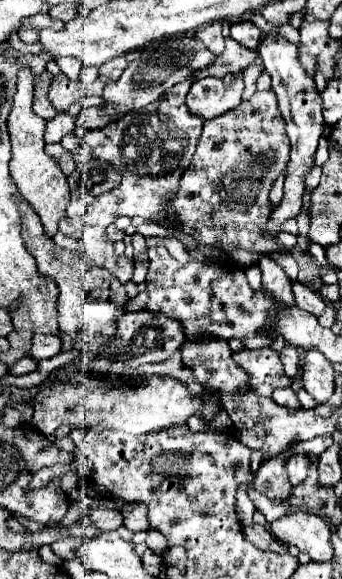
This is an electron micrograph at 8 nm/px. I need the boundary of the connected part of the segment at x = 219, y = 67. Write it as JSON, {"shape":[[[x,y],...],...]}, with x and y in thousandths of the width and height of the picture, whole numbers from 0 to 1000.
{"shape":[[[664,62],[658,66],[658,86],[640,97],[629,97],[629,104],[611,114],[564,124],[564,131],[576,131],[576,135],[599,135],[599,131],[652,135],[664,128],[687,128],[699,121],[716,121],[746,100],[751,100],[746,90],[705,83],[705,76],[693,76],[681,66]]]}

